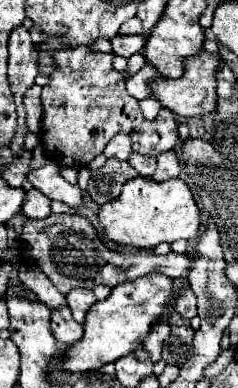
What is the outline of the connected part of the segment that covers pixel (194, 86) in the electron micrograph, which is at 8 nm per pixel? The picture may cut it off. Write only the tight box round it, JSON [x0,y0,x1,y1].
[150,53,220,117]

